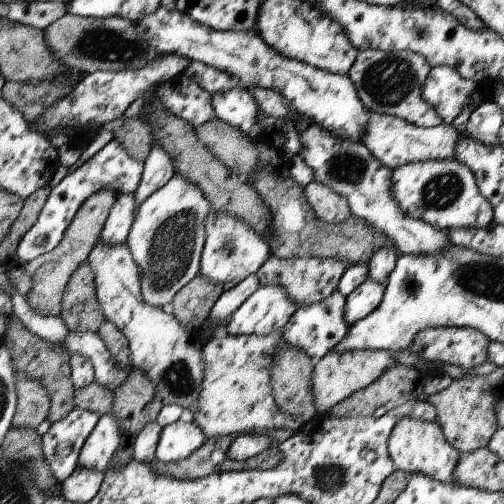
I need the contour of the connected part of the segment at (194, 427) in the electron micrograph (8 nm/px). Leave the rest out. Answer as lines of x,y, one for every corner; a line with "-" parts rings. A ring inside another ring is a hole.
178,419
174,424
162,429
155,460
162,462
184,460
204,446
206,439
204,432
194,420
185,422

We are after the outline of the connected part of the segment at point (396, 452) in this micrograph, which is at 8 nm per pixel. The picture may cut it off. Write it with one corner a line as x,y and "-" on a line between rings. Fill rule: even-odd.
404,416
390,433
388,438
388,454
395,468
402,472
414,474
420,473
442,482
442,484
456,484
454,480
454,468
458,464
460,452
447,440
442,428
437,422
422,422
418,418

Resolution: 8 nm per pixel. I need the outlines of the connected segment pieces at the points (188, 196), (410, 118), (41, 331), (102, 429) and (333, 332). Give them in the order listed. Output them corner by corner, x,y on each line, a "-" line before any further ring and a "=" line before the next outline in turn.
174,174
137,210
126,244
142,272
142,298
156,308
169,309
175,294
200,274
206,218
212,206
198,184
=
366,49
359,51
355,64
347,75
352,84
355,84
358,98
369,111
396,116
422,128
432,128
442,124
443,120
436,109
428,106
422,98
422,86
430,70
432,67
426,58
412,50
384,52
=
16,288
12,292
13,316
35,335
52,343
62,344
62,340
69,334
66,323
60,315
43,317
37,315
30,305
26,302
26,297
22,296
=
111,412
99,416
98,424
81,448
78,467
103,472
120,446
120,424
=
336,289
322,302
298,307
290,320
281,328
284,340
290,346
302,350
306,356
310,356
314,364
322,360
348,332
349,326
344,316
345,302
346,297
342,296

